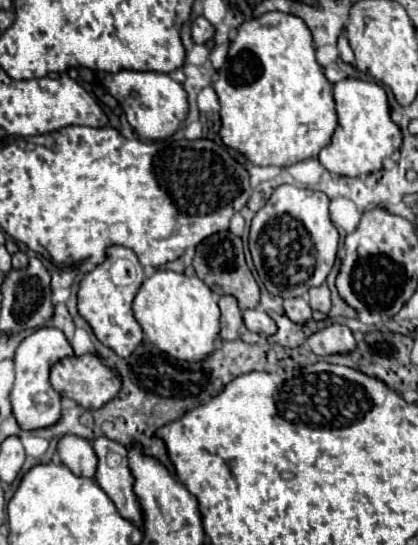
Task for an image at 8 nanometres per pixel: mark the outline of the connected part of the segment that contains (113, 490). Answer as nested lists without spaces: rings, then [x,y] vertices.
[[[107,436],[91,440],[97,456],[95,480],[105,490],[105,494],[115,502],[119,514],[133,524],[141,526],[141,510],[133,494],[133,476],[127,466],[127,448]]]

